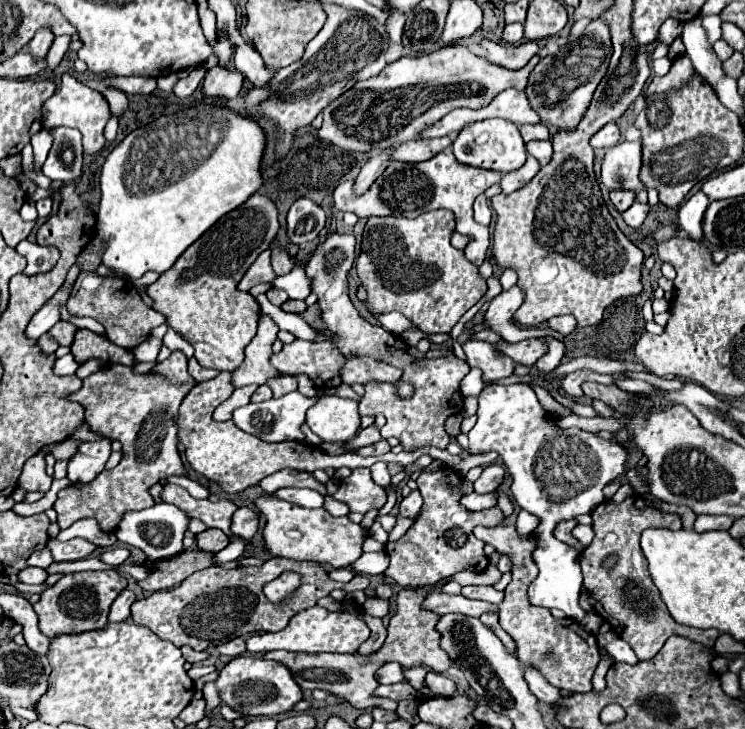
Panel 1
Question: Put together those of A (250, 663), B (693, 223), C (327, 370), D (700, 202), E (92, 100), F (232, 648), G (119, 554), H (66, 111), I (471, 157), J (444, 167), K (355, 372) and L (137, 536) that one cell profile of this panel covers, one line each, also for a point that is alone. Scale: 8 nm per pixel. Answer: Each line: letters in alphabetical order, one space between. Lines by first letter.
A
B D
C
E H
F
G
I
J
K
L

